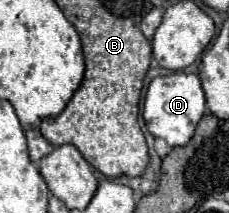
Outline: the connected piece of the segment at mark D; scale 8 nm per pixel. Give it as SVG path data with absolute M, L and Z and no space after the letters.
M171 73L163 77L155 77L147 89L145 95L145 107L143 107L143 119L151 131L153 137L165 139L171 147L187 145L187 141L193 137L197 123L207 111L207 99L201 87L201 81L193 73Z

